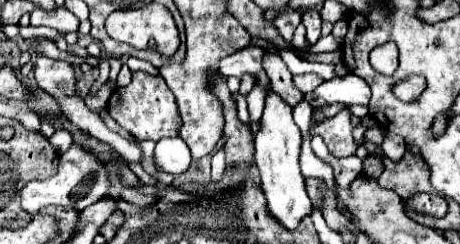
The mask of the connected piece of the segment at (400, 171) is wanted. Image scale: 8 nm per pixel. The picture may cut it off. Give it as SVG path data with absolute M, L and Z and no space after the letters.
M405 152L403 160L393 164L383 154L383 164L385 164L385 172L377 178L377 182L383 188L389 188L395 194L399 194L399 198L403 202L407 202L411 196L415 196L419 192L433 192L435 190L429 182L427 164L421 156L413 156L413 154Z

